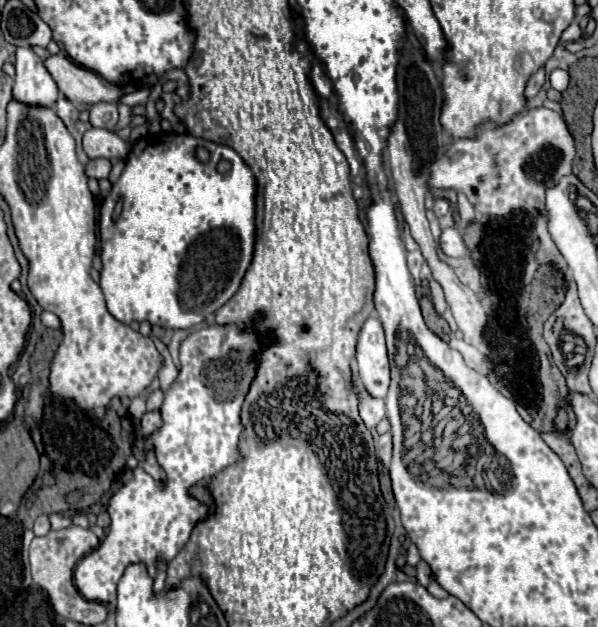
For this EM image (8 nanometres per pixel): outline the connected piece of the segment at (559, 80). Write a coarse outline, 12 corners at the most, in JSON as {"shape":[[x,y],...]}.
{"shape":[[560,68],[552,70],[548,82],[554,90],[568,88],[568,72]]}

